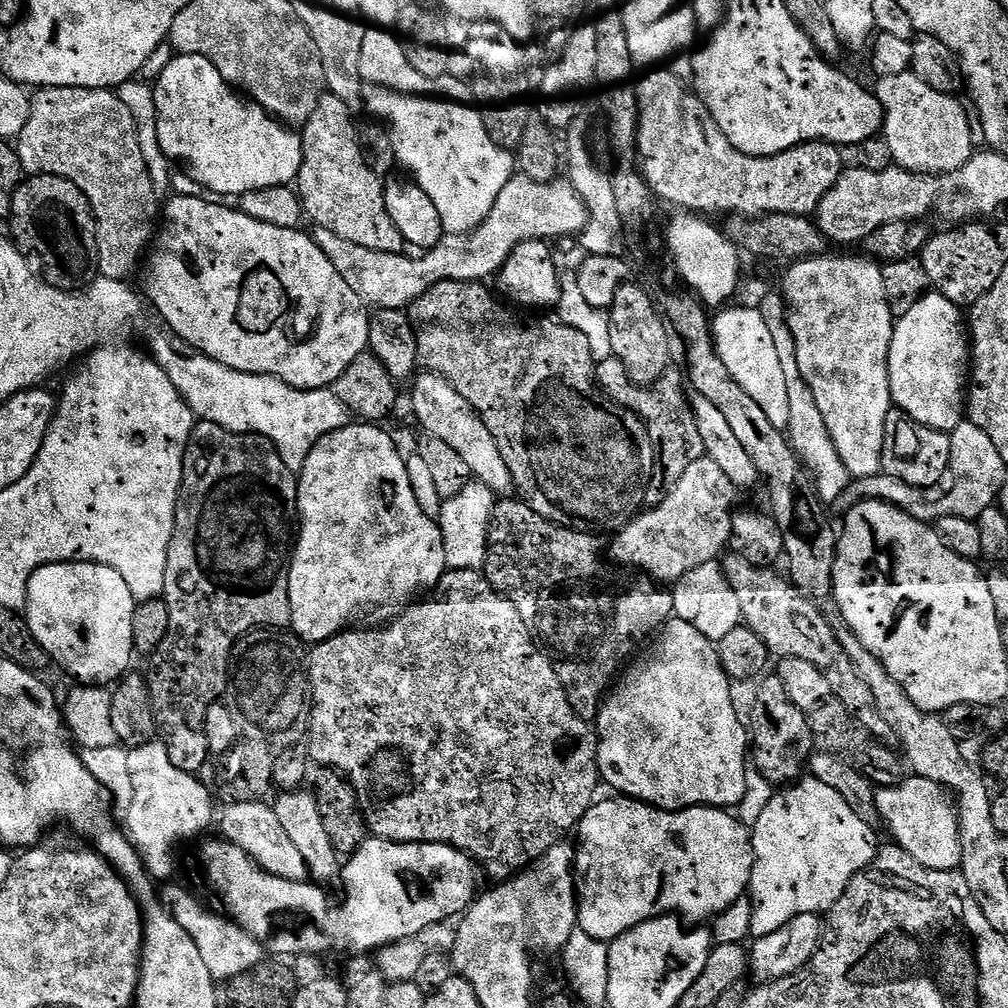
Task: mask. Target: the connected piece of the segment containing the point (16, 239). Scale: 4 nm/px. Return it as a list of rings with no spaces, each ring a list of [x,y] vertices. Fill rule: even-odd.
[[[28,176],[13,194],[10,239],[30,270],[63,292],[79,292],[98,279],[98,242],[92,207],[70,182],[61,176]]]

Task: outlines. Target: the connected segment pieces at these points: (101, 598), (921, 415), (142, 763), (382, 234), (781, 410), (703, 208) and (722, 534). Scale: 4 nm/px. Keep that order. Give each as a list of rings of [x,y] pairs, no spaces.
[[[74,560],[71,564],[47,564],[34,570],[28,583],[26,619],[36,641],[74,681],[108,686],[131,669],[132,623],[137,605],[118,570]]]
[[[932,290],[923,296],[904,316],[895,321],[890,344],[888,373],[892,402],[905,417],[928,428],[951,434],[966,416],[966,385],[970,380],[970,328],[961,305]]]
[[[155,740],[140,746],[129,749],[128,765],[134,786],[134,802],[129,812],[124,816],[124,824],[129,837],[136,848],[139,856],[144,862],[148,875],[155,881],[169,881],[176,868],[174,858],[174,846],[180,842],[202,833],[212,822],[214,806],[212,804],[213,793],[205,788],[193,773],[179,770],[170,760],[163,741]]]
[[[324,94],[324,95],[321,95],[320,101],[318,102],[318,106],[314,106],[314,114],[310,114],[310,118],[308,119],[308,121],[305,122],[305,124],[303,126],[302,139],[304,141],[304,149],[302,150],[302,166],[300,167],[300,174],[299,174],[299,177],[298,177],[298,195],[299,195],[301,203],[303,204],[303,215],[305,217],[307,217],[308,220],[309,220],[309,218],[312,219],[313,221],[311,223],[313,225],[315,225],[315,227],[325,228],[326,230],[330,230],[334,234],[338,234],[338,238],[342,238],[346,242],[354,242],[354,246],[366,246],[366,250],[374,250],[375,252],[398,252],[398,253],[403,253],[405,251],[405,248],[406,248],[406,243],[404,241],[404,238],[403,238],[402,234],[400,234],[399,231],[395,228],[394,222],[392,222],[390,220],[390,216],[388,215],[387,210],[386,210],[386,201],[383,198],[385,181],[383,179],[381,179],[381,177],[375,176],[375,174],[373,174],[371,172],[371,170],[369,170],[368,167],[366,166],[366,162],[362,158],[362,150],[360,149],[360,141],[358,139],[358,128],[355,128],[355,126],[352,125],[352,116],[348,112],[351,112],[350,108],[349,108],[349,105],[343,104],[343,102],[341,102],[337,98],[337,96],[334,96],[334,95],[331,95],[331,94]]]
[[[732,307],[717,311],[711,321],[712,339],[717,354],[734,376],[734,381],[762,406],[771,425],[786,430],[790,426],[790,393],[786,390],[786,370],[782,370],[782,358],[778,358],[774,334],[770,334],[770,326],[766,326],[766,318],[759,307]]]
[[[648,70],[644,77],[639,77],[636,85],[638,106],[640,107],[640,126],[637,130],[637,146],[638,168],[642,173],[644,180],[647,182],[655,197],[661,201],[665,200],[668,204],[677,204],[677,209],[687,210],[692,214],[712,214],[708,212],[728,212],[729,217],[747,216],[755,218],[758,216],[770,216],[772,214],[794,214],[795,216],[811,217],[813,213],[820,207],[820,203],[828,194],[832,187],[840,181],[840,175],[846,171],[846,163],[844,164],[844,156],[839,147],[834,144],[825,144],[822,140],[811,140],[808,144],[800,144],[797,148],[786,150],[777,156],[747,156],[742,154],[742,150],[735,148],[730,142],[730,138],[726,138],[726,134],[722,134],[722,130],[718,130],[718,122],[714,122],[714,118],[710,114],[710,110],[706,110],[706,106],[696,95],[691,87],[688,88],[675,76],[672,72],[660,72],[664,70]]]
[[[709,458],[694,462],[694,466],[690,466],[690,470],[682,474],[682,478],[675,484],[672,491],[659,501],[660,505],[657,508],[650,509],[649,507],[641,511],[635,520],[620,529],[613,539],[617,540],[613,542],[612,548],[610,544],[611,559],[613,556],[620,563],[617,565],[631,566],[651,576],[657,582],[680,581],[686,574],[690,574],[690,570],[703,564],[713,563],[725,551],[723,548],[729,547],[732,539],[732,518],[734,509],[737,507],[735,506],[736,495],[738,495],[737,487],[732,484],[730,478],[726,478],[725,471],[718,466],[718,463]]]

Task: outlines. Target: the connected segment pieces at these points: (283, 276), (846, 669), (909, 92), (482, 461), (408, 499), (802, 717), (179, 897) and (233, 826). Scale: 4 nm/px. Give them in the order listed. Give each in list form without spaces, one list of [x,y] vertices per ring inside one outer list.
[[[172,194],[172,195],[169,195],[169,197],[170,197],[170,198],[169,198],[169,200],[168,200],[168,205],[166,205],[166,206],[165,206],[165,208],[164,208],[164,205],[163,205],[163,208],[162,208],[162,219],[161,219],[161,220],[160,220],[160,221],[159,221],[159,224],[158,224],[158,231],[157,231],[157,232],[156,232],[156,233],[155,233],[155,236],[154,236],[154,239],[153,239],[153,241],[152,241],[152,243],[151,243],[151,245],[150,245],[150,251],[149,251],[149,252],[148,252],[148,253],[147,253],[147,256],[146,256],[146,263],[145,263],[145,264],[144,264],[144,265],[143,265],[143,268],[144,268],[144,267],[145,267],[145,268],[144,268],[144,292],[145,292],[145,293],[144,293],[144,292],[143,292],[143,295],[144,295],[144,296],[145,296],[145,297],[146,297],[146,300],[147,300],[147,296],[146,296],[146,295],[148,295],[148,300],[149,300],[149,302],[150,302],[150,303],[152,303],[152,304],[153,304],[153,306],[154,306],[154,307],[156,307],[156,312],[157,312],[157,314],[158,314],[158,315],[160,315],[160,316],[161,316],[161,318],[162,318],[162,319],[164,319],[164,320],[165,320],[165,322],[164,322],[164,321],[163,321],[163,323],[164,323],[164,324],[165,324],[165,325],[166,325],[166,328],[167,328],[167,331],[168,331],[168,332],[169,332],[169,333],[171,333],[171,335],[173,335],[173,336],[177,336],[177,337],[178,337],[178,338],[182,338],[182,339],[184,339],[184,340],[185,340],[185,342],[186,342],[186,343],[190,343],[190,345],[191,345],[191,346],[194,346],[194,347],[196,347],[196,348],[197,348],[197,350],[198,350],[198,352],[199,352],[199,355],[201,355],[201,356],[209,356],[209,358],[210,358],[210,359],[212,359],[212,360],[213,360],[213,361],[214,361],[214,362],[222,362],[222,366],[230,366],[230,367],[231,367],[231,368],[233,368],[233,369],[234,369],[234,370],[242,370],[242,371],[243,371],[243,372],[249,372],[249,373],[250,373],[250,374],[258,374],[258,375],[259,375],[259,376],[273,376],[273,377],[274,377],[274,378],[278,378],[278,379],[279,379],[279,380],[281,380],[281,381],[282,381],[282,382],[286,382],[286,383],[287,383],[287,384],[289,384],[289,385],[290,385],[290,386],[294,386],[294,387],[295,387],[295,388],[327,388],[327,387],[329,387],[329,386],[332,386],[332,385],[335,385],[335,382],[336,382],[336,380],[337,380],[337,378],[339,378],[339,376],[340,376],[340,375],[341,375],[341,374],[342,374],[342,370],[346,370],[346,366],[350,366],[350,362],[354,362],[354,358],[358,358],[358,357],[359,357],[359,356],[360,356],[360,355],[362,355],[362,354],[363,354],[363,353],[364,353],[364,352],[367,352],[367,351],[369,351],[369,347],[368,347],[368,335],[369,335],[369,334],[370,334],[370,326],[369,326],[369,325],[368,325],[368,321],[369,321],[369,319],[370,319],[370,312],[369,312],[369,309],[368,309],[368,308],[367,308],[367,307],[366,307],[366,306],[365,306],[365,304],[363,304],[363,302],[362,302],[362,301],[361,301],[361,300],[360,300],[360,299],[359,299],[359,298],[358,298],[358,294],[354,294],[354,290],[350,290],[350,286],[346,286],[346,278],[342,278],[342,274],[338,274],[338,270],[334,270],[334,266],[333,266],[333,265],[332,265],[332,263],[331,263],[331,262],[330,262],[330,260],[329,260],[329,259],[328,259],[328,258],[326,258],[326,254],[322,254],[322,250],[321,250],[321,249],[320,249],[320,247],[319,247],[319,246],[318,246],[318,245],[317,245],[317,244],[315,244],[315,243],[314,243],[314,242],[313,242],[313,240],[312,240],[312,237],[311,237],[311,235],[309,235],[309,233],[308,233],[308,232],[307,232],[307,231],[305,231],[305,232],[302,232],[302,231],[303,231],[303,230],[301,230],[301,229],[300,229],[300,228],[299,228],[299,227],[297,227],[297,228],[292,228],[292,229],[283,229],[283,228],[281,228],[281,227],[279,227],[279,226],[274,226],[274,225],[267,225],[267,224],[266,224],[266,222],[262,222],[262,221],[256,221],[256,220],[255,220],[255,219],[254,219],[254,218],[250,218],[250,217],[248,217],[248,216],[247,216],[247,215],[246,215],[246,214],[244,214],[244,213],[242,213],[242,212],[240,212],[240,210],[239,210],[239,208],[237,208],[237,207],[236,207],[236,206],[233,206],[233,207],[231,207],[231,208],[227,208],[227,207],[226,207],[226,206],[214,206],[214,204],[213,204],[213,203],[211,203],[211,202],[208,202],[208,201],[207,201],[207,200],[205,200],[205,197],[184,197],[184,196],[177,196],[177,195],[175,195],[175,194]]]
[[[728,555],[723,557],[722,567],[728,575],[728,581],[734,586],[734,592],[738,594],[743,623],[754,630],[754,634],[758,634],[762,642],[766,642],[769,653],[780,660],[802,658],[805,662],[818,666],[818,670],[822,670],[822,674],[826,674],[826,680],[830,682],[833,697],[859,718],[869,737],[880,742],[895,741],[894,730],[876,709],[870,686],[862,682],[858,670],[854,668],[854,662],[850,662],[850,654],[842,650],[834,624],[816,609],[817,601],[800,592],[783,575],[775,576],[772,568],[759,568],[746,562],[746,558]]]
[[[909,74],[907,76],[882,76],[879,77],[875,81],[877,84],[874,85],[874,91],[878,99],[882,102],[882,106],[884,107],[884,111],[886,113],[886,120],[892,124],[896,124],[898,122],[903,122],[905,126],[904,129],[901,130],[900,136],[904,140],[908,140],[904,144],[904,152],[909,156],[912,160],[900,160],[898,166],[902,169],[907,170],[912,173],[922,173],[924,175],[940,175],[942,173],[952,173],[954,170],[958,170],[962,167],[963,164],[969,163],[973,159],[974,153],[972,153],[972,128],[974,132],[974,124],[968,121],[968,114],[965,108],[956,100],[958,99],[955,95],[947,92],[939,92],[938,90],[934,90],[934,86],[930,86],[925,82],[925,80],[921,80],[919,76],[915,74]]]
[[[427,370],[421,371],[411,381],[410,387],[412,387],[412,412],[416,415],[417,422],[425,428],[424,432],[428,436],[446,442],[466,462],[473,477],[485,484],[490,491],[495,494],[511,493],[514,488],[512,475],[505,460],[502,459],[502,450],[498,450],[494,434],[486,430],[474,406],[470,406],[470,402],[466,402],[466,398],[462,398],[462,394],[458,394],[458,390],[454,390],[454,386],[446,382],[446,378],[436,376]]]
[[[349,422],[344,427],[326,434],[326,438],[319,440],[314,450],[310,450],[310,458],[306,458],[304,469],[298,474],[300,518],[296,550],[292,554],[290,570],[290,614],[292,615],[290,628],[305,645],[321,644],[323,640],[328,640],[340,632],[356,630],[361,626],[383,626],[395,620],[405,608],[419,601],[425,594],[431,593],[448,568],[439,523],[433,517],[422,514],[422,506],[418,506],[418,498],[414,498],[414,486],[410,486],[405,453],[400,453],[396,449],[395,442],[392,441],[391,434],[383,432],[380,428],[383,427],[372,422]]]
[[[778,674],[765,675],[759,684],[752,724],[750,720],[750,736],[754,741],[754,768],[774,786],[791,786],[805,775],[814,752],[812,722],[809,713],[794,706]]]
[[[168,882],[163,885],[162,899],[178,926],[182,926],[182,930],[186,930],[190,938],[194,938],[194,946],[198,946],[206,962],[206,970],[210,970],[213,980],[223,982],[230,978],[238,978],[238,974],[246,974],[246,970],[261,964],[266,956],[265,950],[250,933],[242,930],[242,926],[238,926],[227,915],[219,911],[211,912],[198,897],[191,896],[182,885],[174,883]]]
[[[242,802],[241,804],[229,804],[223,810],[224,821],[220,828],[223,839],[228,840],[234,846],[238,846],[243,852],[261,868],[278,878],[284,878],[290,882],[305,882],[309,879],[308,867],[302,853],[294,847],[294,842],[286,835],[282,822],[278,822],[278,814],[275,807],[264,802]]]

